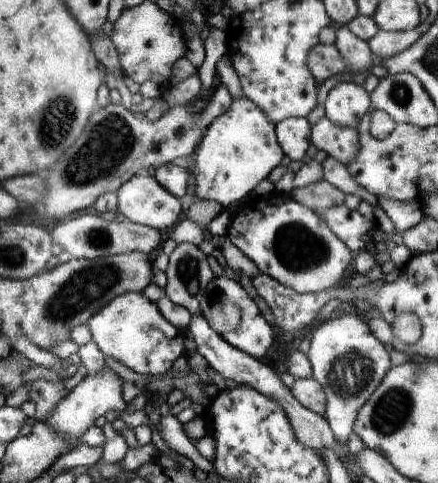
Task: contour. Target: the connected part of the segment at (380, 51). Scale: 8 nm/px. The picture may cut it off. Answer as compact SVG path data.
M418 27L402 32L388 32L379 29L378 34L367 43L374 56L390 58L410 48L422 35Z

